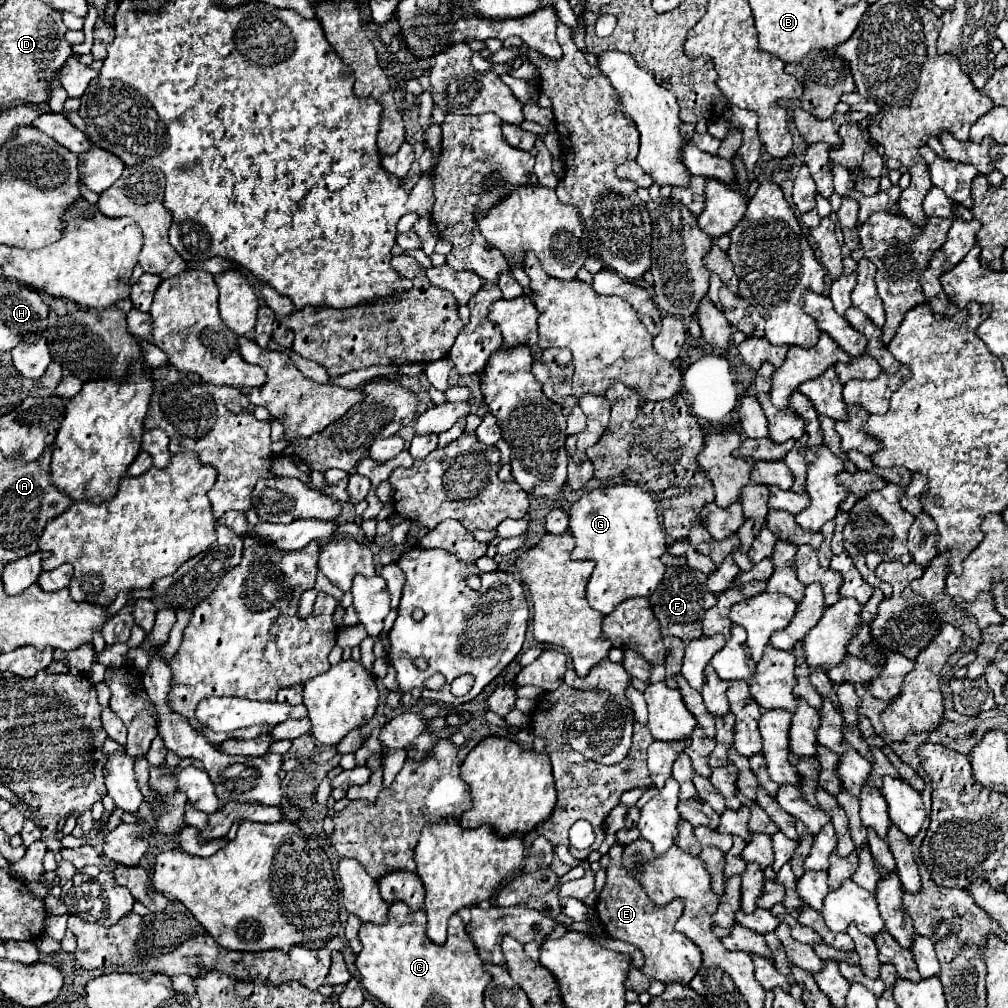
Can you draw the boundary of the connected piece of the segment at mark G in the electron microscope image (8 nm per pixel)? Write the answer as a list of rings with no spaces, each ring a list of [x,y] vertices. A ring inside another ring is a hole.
[[[610,486],[586,492],[572,508],[570,508],[570,534],[576,540],[576,548],[572,550],[572,560],[594,560],[596,568],[588,582],[588,602],[594,610],[602,614],[610,614],[620,602],[636,596],[652,596],[666,574],[666,566],[660,562],[660,556],[666,552],[666,536],[662,532],[658,510],[654,498],[644,492],[640,486]]]

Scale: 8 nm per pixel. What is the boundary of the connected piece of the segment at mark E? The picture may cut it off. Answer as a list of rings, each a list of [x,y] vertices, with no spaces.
[[[614,844],[608,852],[610,854],[608,878],[606,878],[604,890],[598,896],[596,912],[598,912],[600,924],[612,938],[634,944],[644,954],[646,964],[640,970],[638,968],[630,970],[630,974],[626,978],[626,990],[646,992],[650,982],[654,982],[654,980],[658,980],[662,984],[672,984],[672,982],[688,984],[700,968],[702,954],[692,940],[688,940],[686,936],[682,936],[680,932],[674,930],[676,920],[684,912],[684,902],[672,900],[668,906],[652,904],[652,900],[642,890],[640,882],[634,876],[630,876],[630,872],[622,866],[622,852],[624,852],[624,848],[620,844]]]

